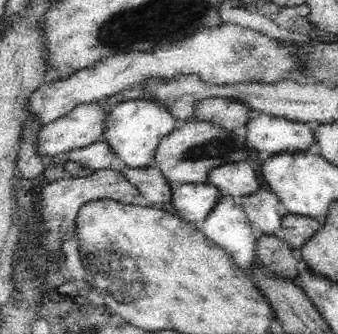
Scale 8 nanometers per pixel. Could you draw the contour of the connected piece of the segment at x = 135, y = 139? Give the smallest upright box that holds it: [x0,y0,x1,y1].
[104,98,177,169]

